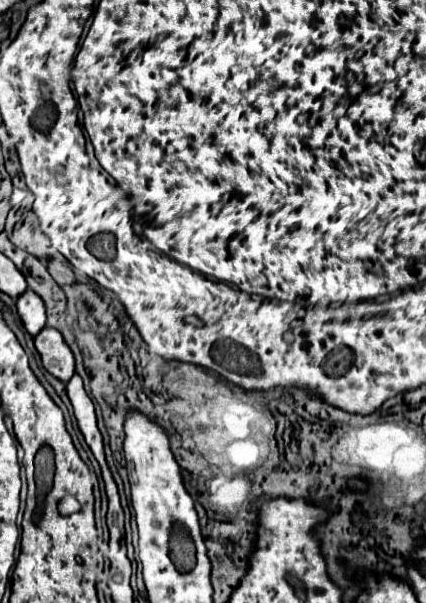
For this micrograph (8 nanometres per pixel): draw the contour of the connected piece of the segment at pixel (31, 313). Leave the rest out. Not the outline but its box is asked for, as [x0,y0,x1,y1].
[17,290,45,336]

